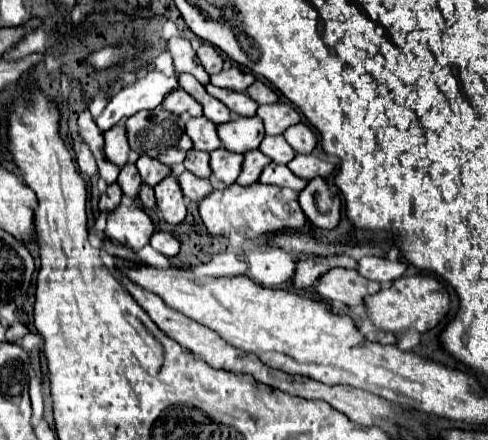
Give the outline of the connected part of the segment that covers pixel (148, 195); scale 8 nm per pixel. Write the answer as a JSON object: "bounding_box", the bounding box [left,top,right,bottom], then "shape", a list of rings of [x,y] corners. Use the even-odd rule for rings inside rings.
{"bounding_box":[140,184,156,208],"shape":[[[142,184],[140,188],[140,202],[144,208],[156,208],[156,198],[154,198],[154,190],[148,188],[146,184]]]}

